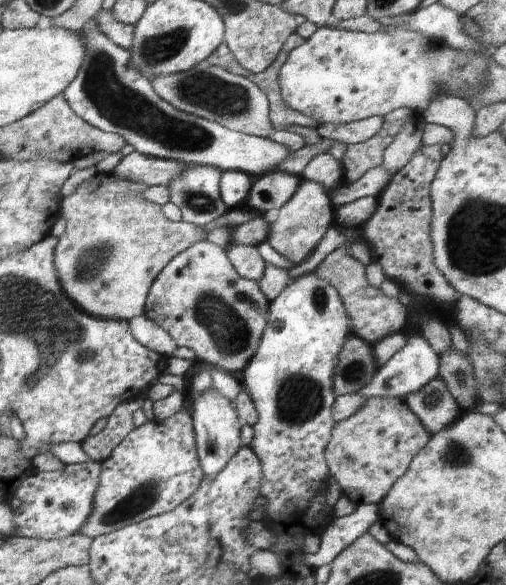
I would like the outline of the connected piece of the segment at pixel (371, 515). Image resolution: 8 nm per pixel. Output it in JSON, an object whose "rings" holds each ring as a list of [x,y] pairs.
{"rings":[[[371,503],[357,505],[350,515],[333,517],[320,533],[318,552],[307,554],[304,564],[316,568],[331,563],[354,540],[369,532],[370,526],[379,518],[379,511],[380,506]]]}

